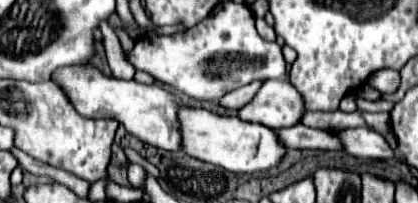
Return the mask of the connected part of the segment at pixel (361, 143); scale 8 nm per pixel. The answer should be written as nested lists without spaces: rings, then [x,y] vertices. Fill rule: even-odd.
[[[354,127],[336,131],[338,139],[342,139],[342,149],[348,155],[362,157],[362,159],[390,159],[394,157],[390,145],[384,141],[382,135],[374,133],[368,127]]]

